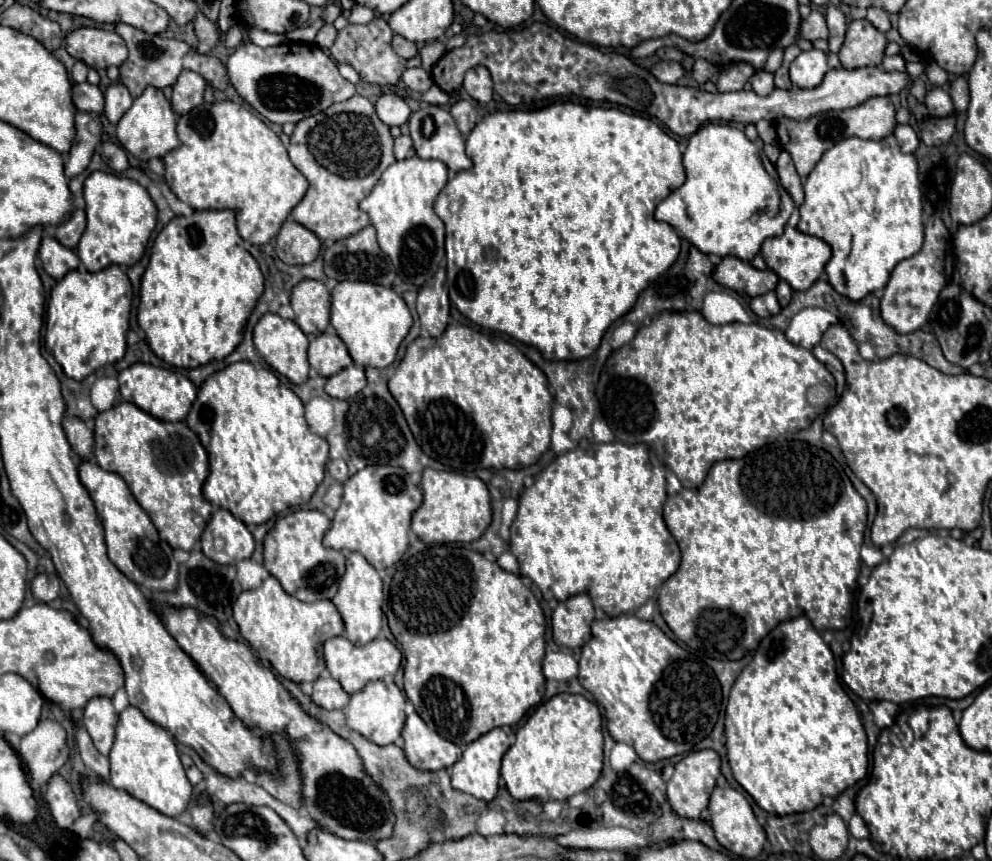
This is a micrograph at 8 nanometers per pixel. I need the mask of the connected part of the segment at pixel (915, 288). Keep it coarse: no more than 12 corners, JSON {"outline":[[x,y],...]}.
{"outline":[[925,222],[921,250],[895,266],[881,318],[909,334],[929,322],[943,286],[951,234]]}

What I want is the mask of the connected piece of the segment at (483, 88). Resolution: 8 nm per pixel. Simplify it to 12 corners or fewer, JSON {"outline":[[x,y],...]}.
{"outline":[[487,68],[465,74],[465,92],[477,102],[489,102],[493,82]]}

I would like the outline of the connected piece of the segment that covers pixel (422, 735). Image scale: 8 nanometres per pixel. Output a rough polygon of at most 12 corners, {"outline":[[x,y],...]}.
{"outline":[[407,716],[405,758],[417,770],[445,770],[461,748]]}

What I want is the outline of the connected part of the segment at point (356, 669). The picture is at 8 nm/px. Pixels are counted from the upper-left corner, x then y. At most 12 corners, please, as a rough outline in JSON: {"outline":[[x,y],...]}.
{"outline":[[345,636],[323,644],[345,692],[393,676],[403,654],[387,638],[361,648]]}

